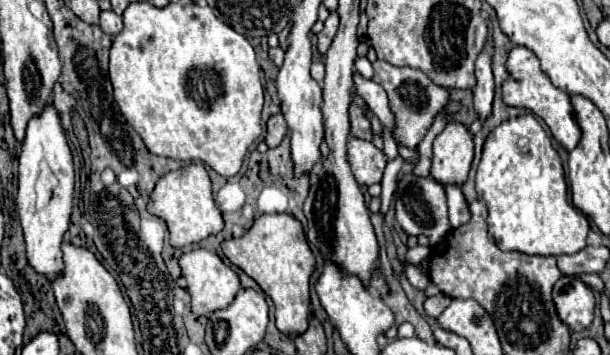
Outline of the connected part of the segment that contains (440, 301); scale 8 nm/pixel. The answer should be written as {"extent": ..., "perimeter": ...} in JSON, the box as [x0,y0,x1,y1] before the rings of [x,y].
{"extent":[423,293,449,317],"perimeter":[[[439,293],[437,297],[431,297],[431,299],[425,299],[425,303],[423,303],[423,307],[425,307],[425,313],[429,315],[429,317],[439,317],[439,313],[449,305],[449,297],[447,295],[443,295],[443,293]]]}

